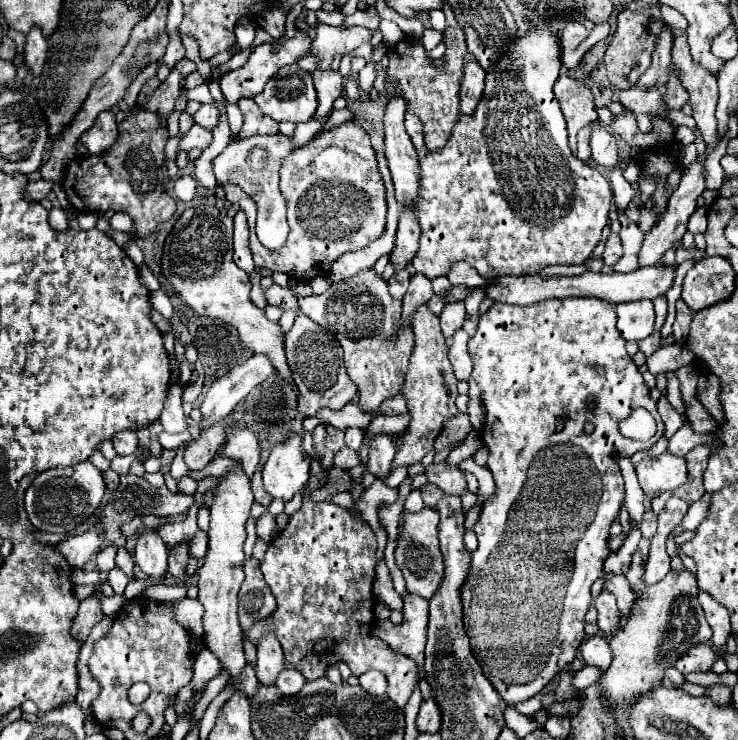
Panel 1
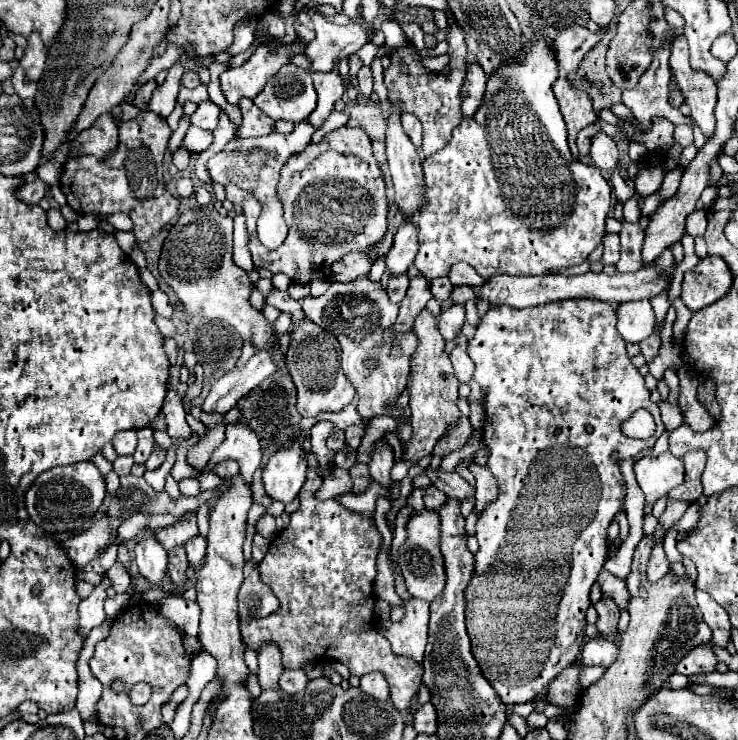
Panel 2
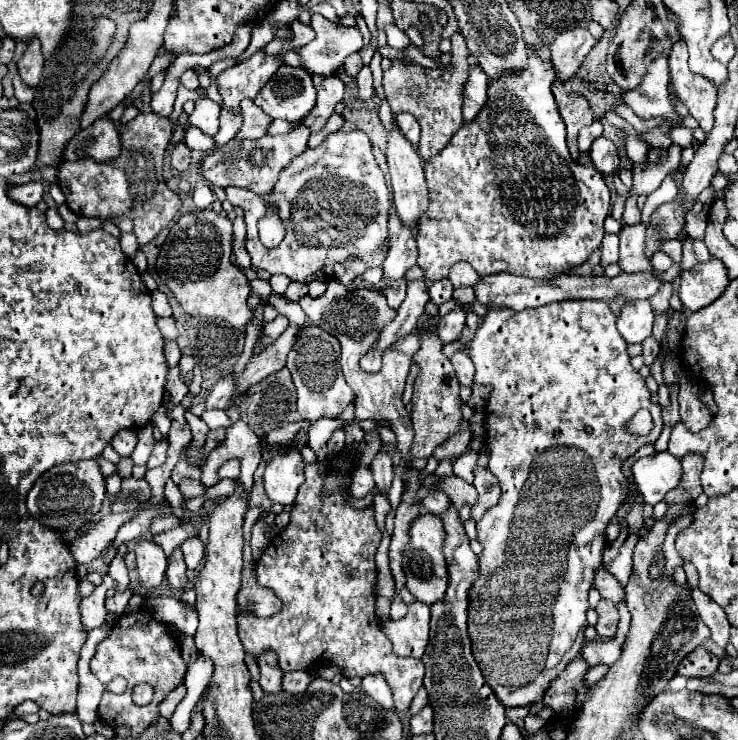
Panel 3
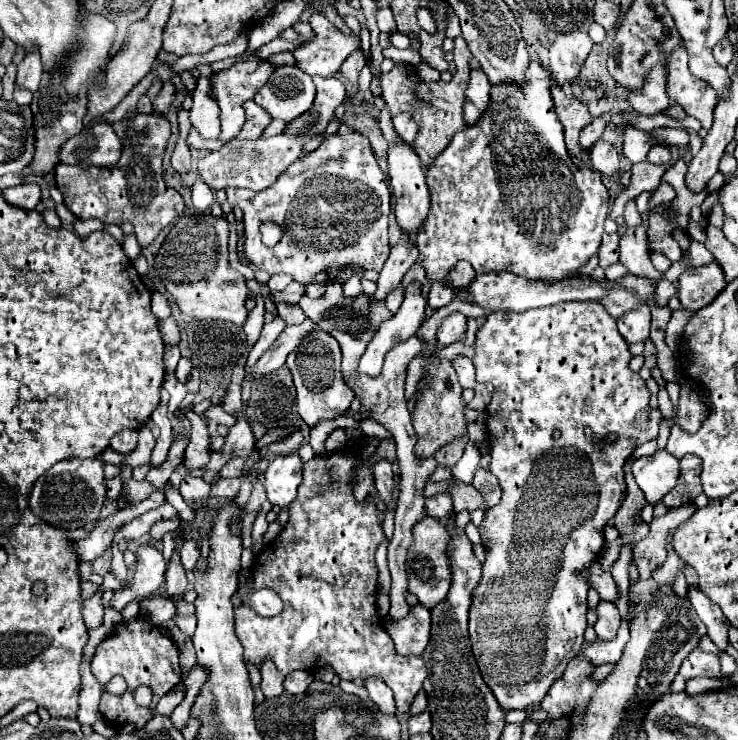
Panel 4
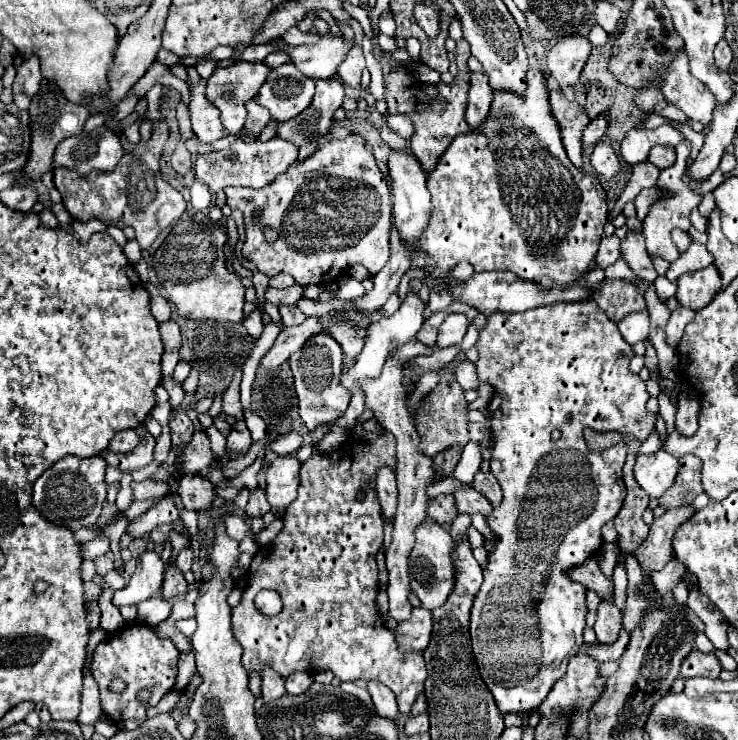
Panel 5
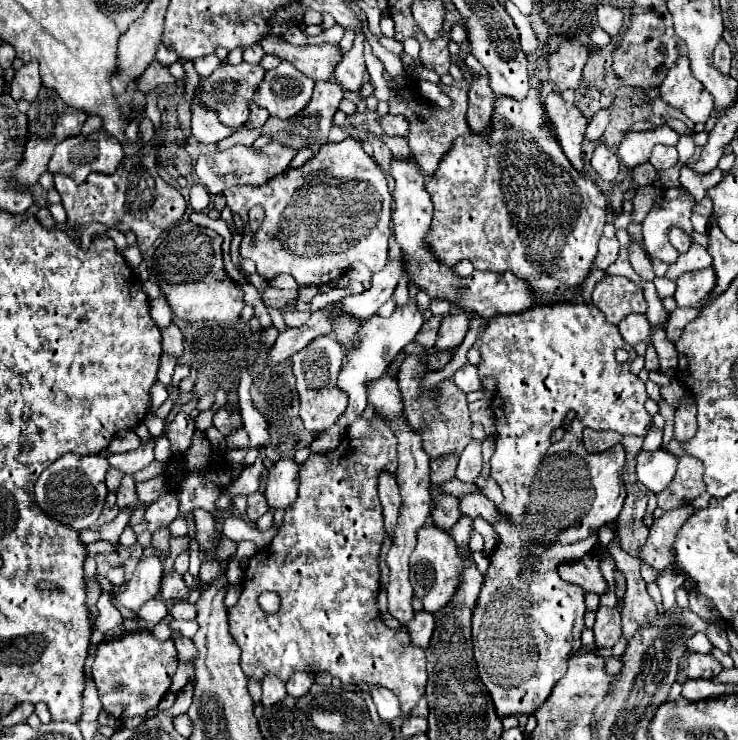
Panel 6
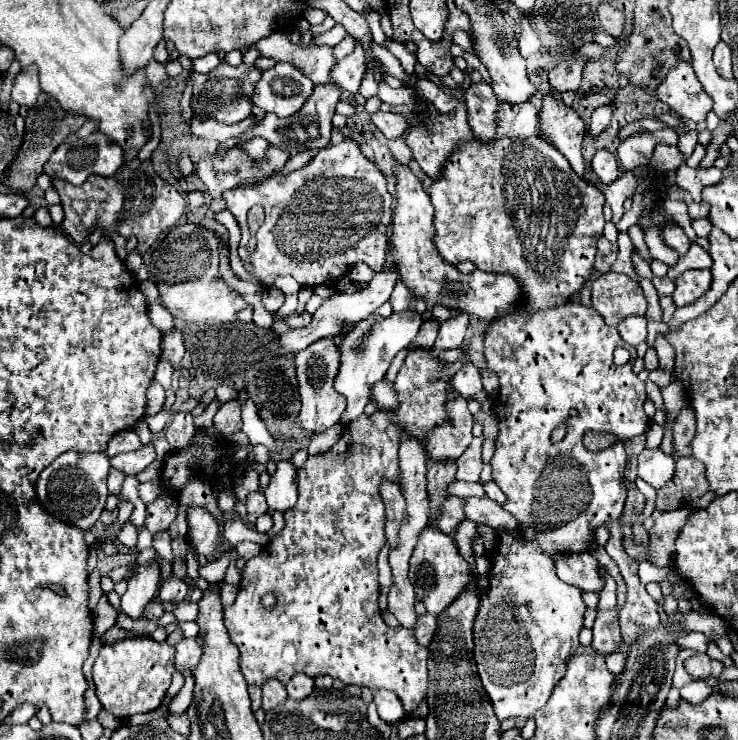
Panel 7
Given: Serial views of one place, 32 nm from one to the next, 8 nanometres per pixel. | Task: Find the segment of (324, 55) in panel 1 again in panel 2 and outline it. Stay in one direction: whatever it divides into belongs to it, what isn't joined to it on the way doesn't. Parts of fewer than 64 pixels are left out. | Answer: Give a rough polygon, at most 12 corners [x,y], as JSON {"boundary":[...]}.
{"boundary":[[312,16],[316,38],[304,54],[318,72],[354,54],[370,38],[358,24]]}

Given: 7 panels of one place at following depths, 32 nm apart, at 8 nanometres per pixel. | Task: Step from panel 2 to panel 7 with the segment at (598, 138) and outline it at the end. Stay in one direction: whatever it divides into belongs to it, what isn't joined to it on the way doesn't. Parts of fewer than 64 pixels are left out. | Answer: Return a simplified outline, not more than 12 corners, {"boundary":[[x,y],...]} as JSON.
{"boundary":[[596,150],[592,168],[604,184],[620,174],[614,152]]}

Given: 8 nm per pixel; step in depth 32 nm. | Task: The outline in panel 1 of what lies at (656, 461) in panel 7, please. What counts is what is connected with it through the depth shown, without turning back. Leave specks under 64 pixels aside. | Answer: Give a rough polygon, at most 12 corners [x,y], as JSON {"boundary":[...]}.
{"boundary":[[670,452],[636,466],[648,494],[688,480],[686,460]]}

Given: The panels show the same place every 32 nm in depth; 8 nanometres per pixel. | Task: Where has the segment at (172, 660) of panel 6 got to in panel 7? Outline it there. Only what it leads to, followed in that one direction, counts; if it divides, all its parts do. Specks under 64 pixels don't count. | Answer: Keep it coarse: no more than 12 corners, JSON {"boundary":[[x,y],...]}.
{"boundary":[[152,636],[102,644],[94,684],[118,720],[156,710],[176,672]]}

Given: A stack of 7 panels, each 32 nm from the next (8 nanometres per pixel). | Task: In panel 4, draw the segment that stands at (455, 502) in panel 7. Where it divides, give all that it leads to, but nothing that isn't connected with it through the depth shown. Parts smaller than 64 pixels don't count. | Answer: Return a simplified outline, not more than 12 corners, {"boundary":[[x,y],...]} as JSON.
{"boundary":[[446,492],[426,498],[424,510],[446,522],[452,498]]}

